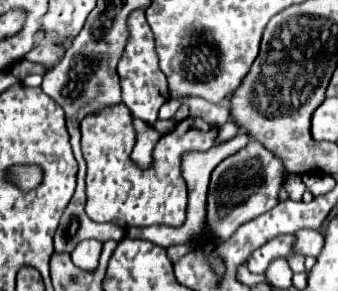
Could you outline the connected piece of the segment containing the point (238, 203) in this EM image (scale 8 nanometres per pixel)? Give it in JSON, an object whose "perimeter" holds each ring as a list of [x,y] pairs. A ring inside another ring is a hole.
{"perimeter":[[[257,141],[247,143],[235,155],[223,159],[211,173],[209,197],[207,197],[207,223],[213,237],[225,241],[243,223],[267,213],[277,205],[277,193],[285,177],[285,167],[271,151],[265,151]]]}

